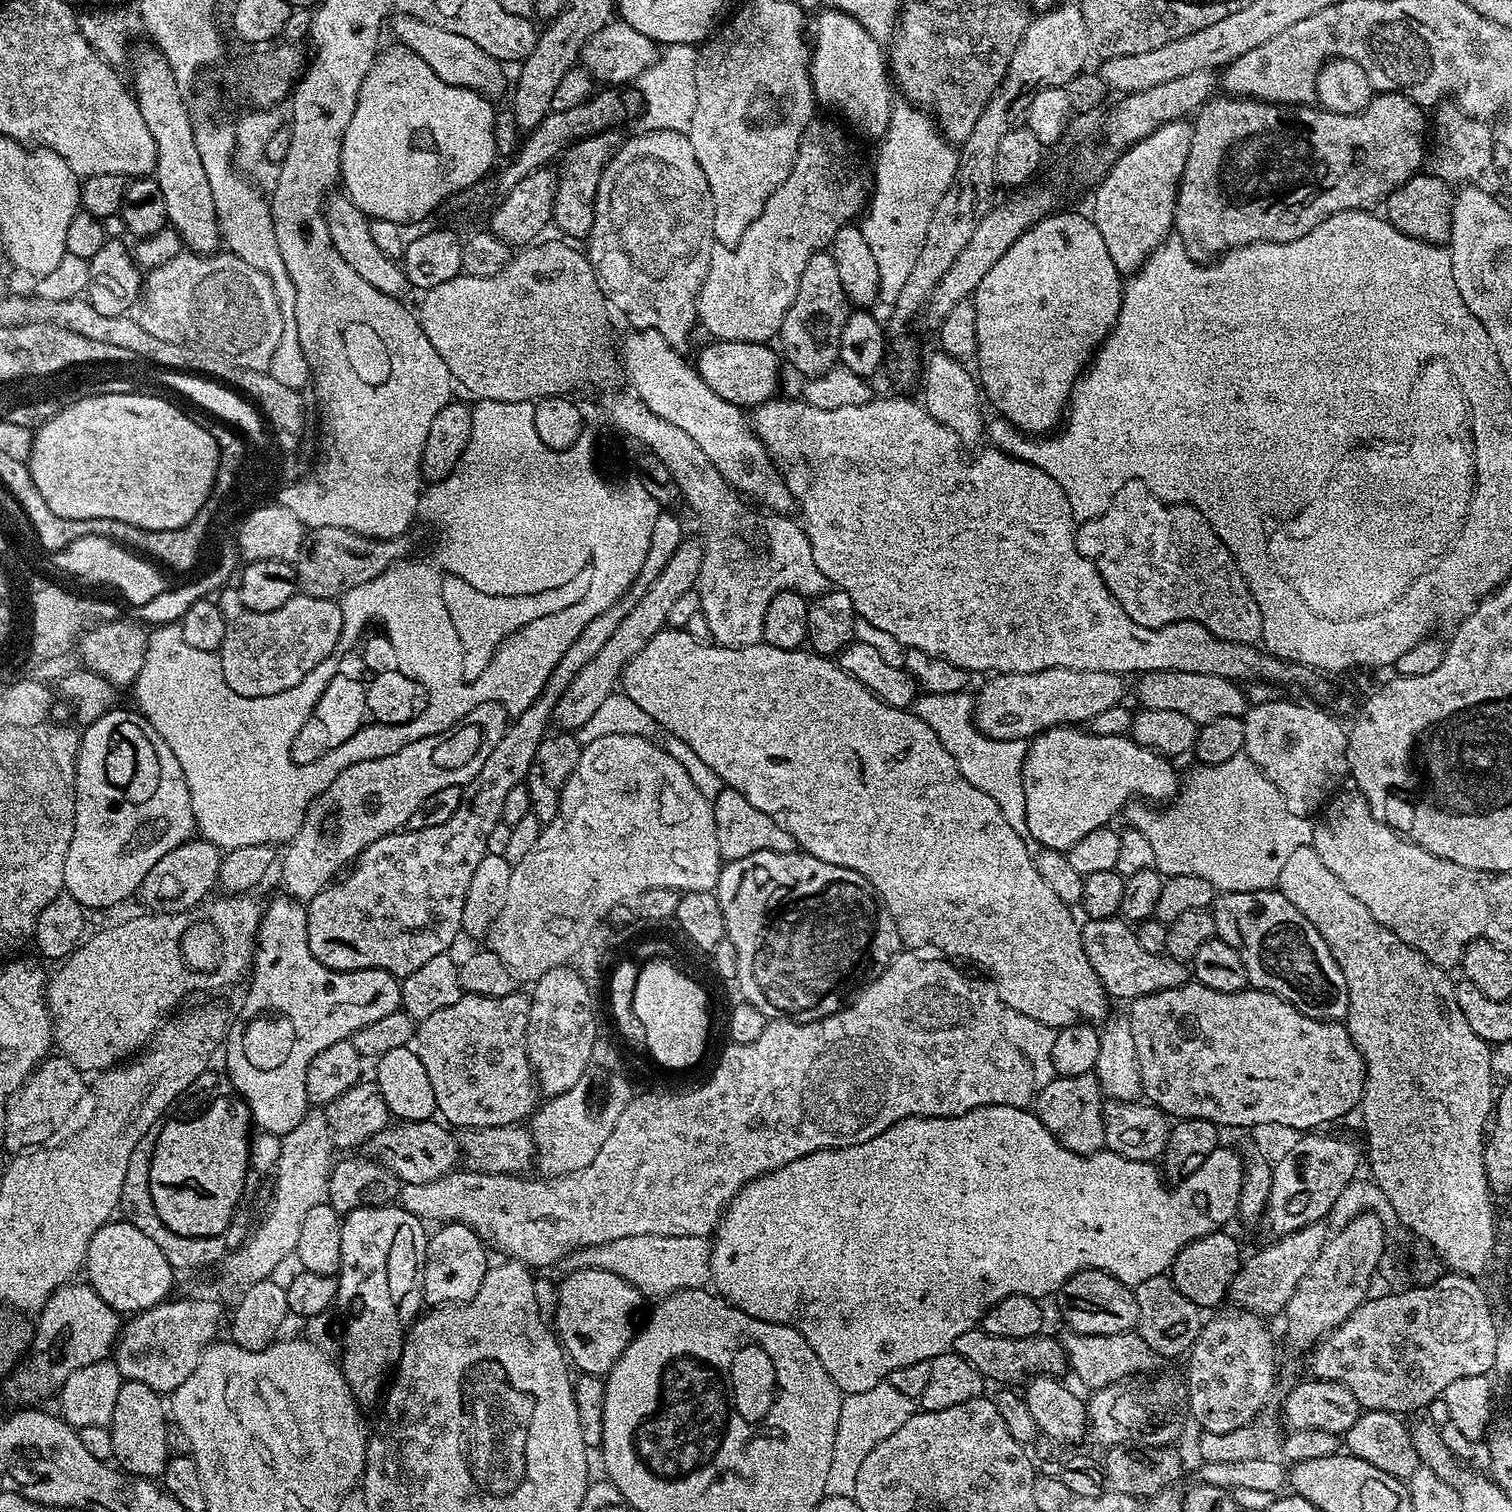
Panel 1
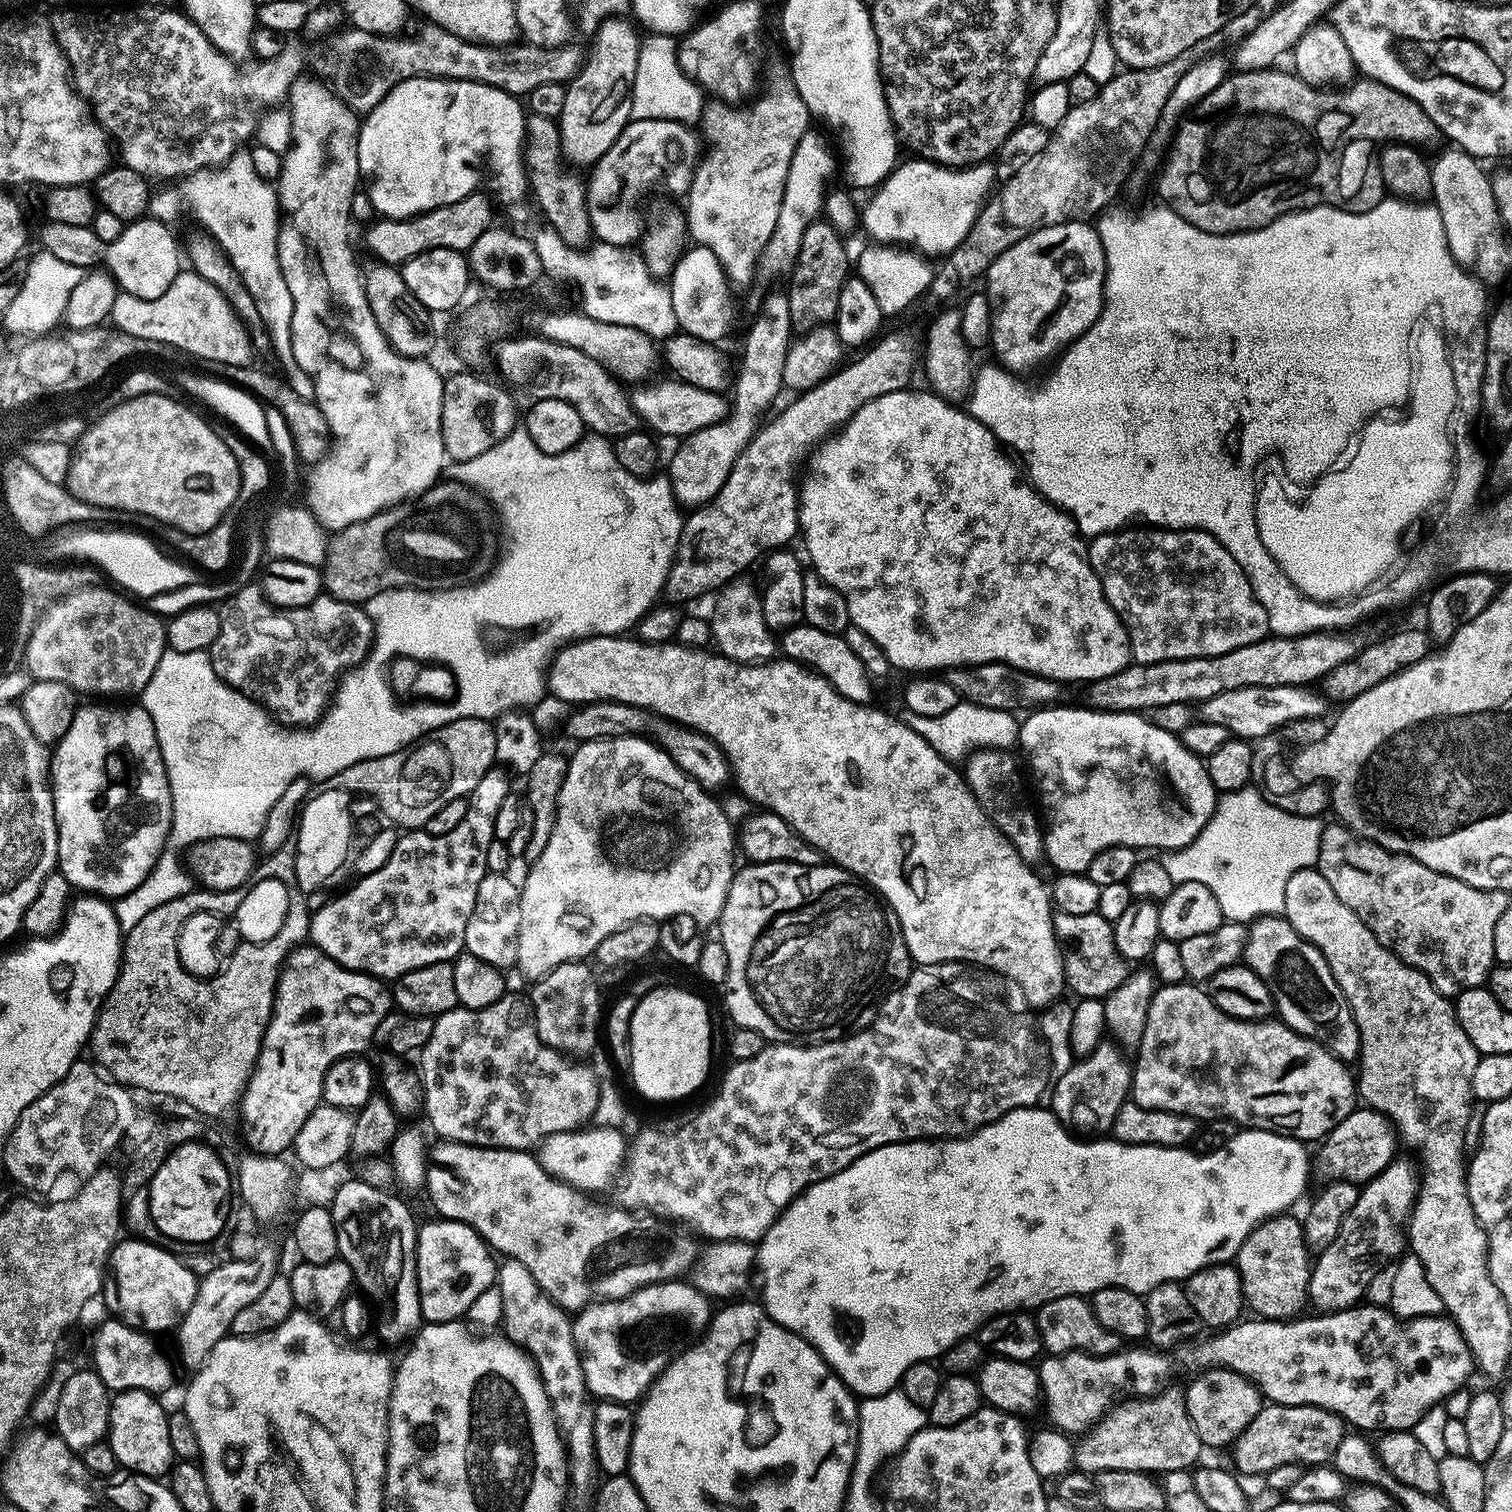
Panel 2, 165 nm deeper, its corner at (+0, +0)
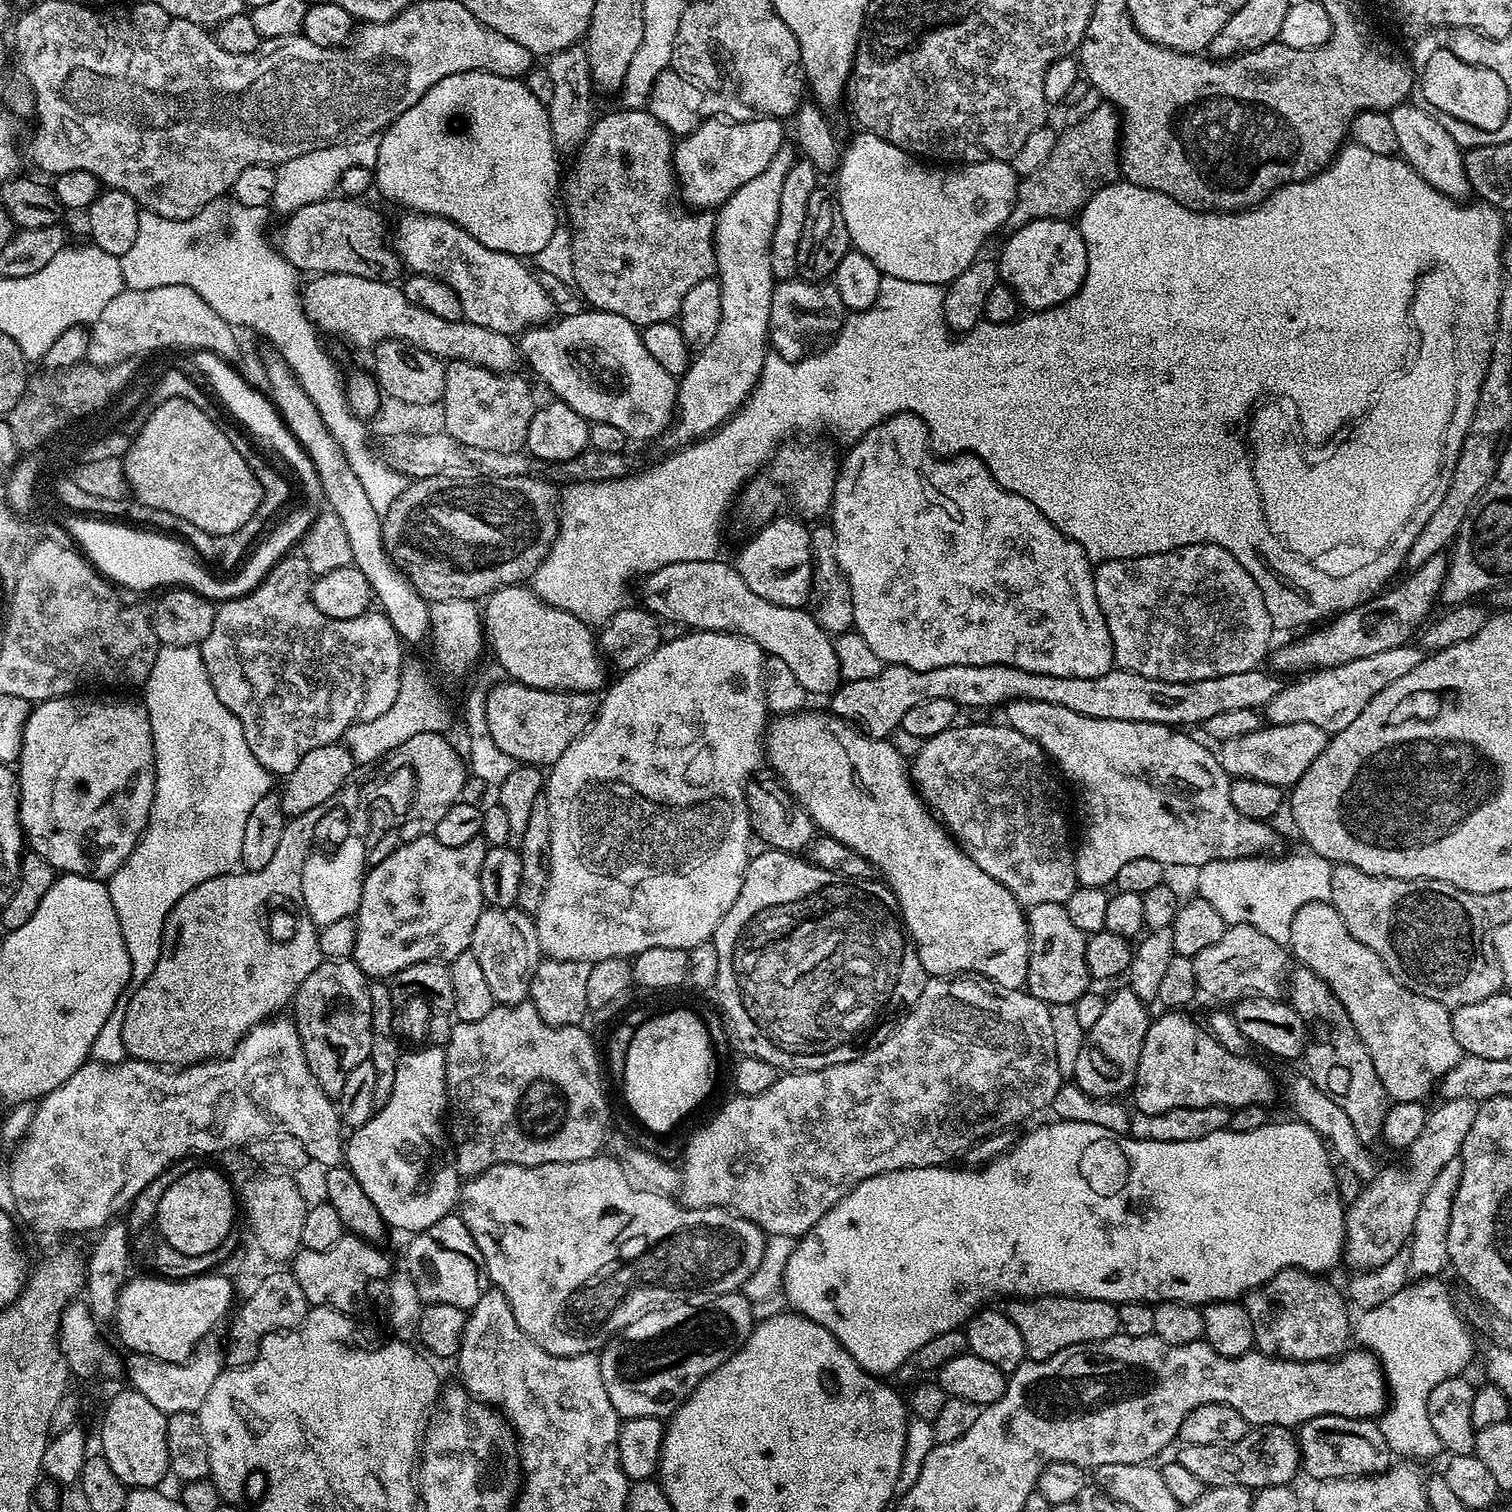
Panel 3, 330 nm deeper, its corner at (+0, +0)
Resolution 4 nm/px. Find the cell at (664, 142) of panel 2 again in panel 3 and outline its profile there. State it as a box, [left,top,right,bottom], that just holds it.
[672,119,785,210]

